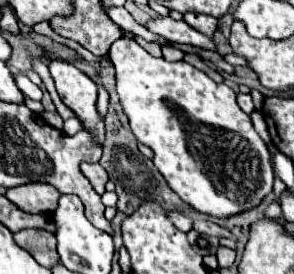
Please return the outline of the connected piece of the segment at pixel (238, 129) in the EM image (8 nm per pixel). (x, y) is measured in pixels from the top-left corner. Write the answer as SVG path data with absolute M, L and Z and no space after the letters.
M119 39L111 45L109 59L117 71L117 93L123 111L129 117L131 129L139 143L145 143L155 151L153 163L165 177L167 185L199 213L229 219L257 207L273 191L273 165L271 153L265 141L255 131L251 117L237 105L237 95L225 83L215 83L203 71L185 61L169 63L165 59L151 57L133 39Z

